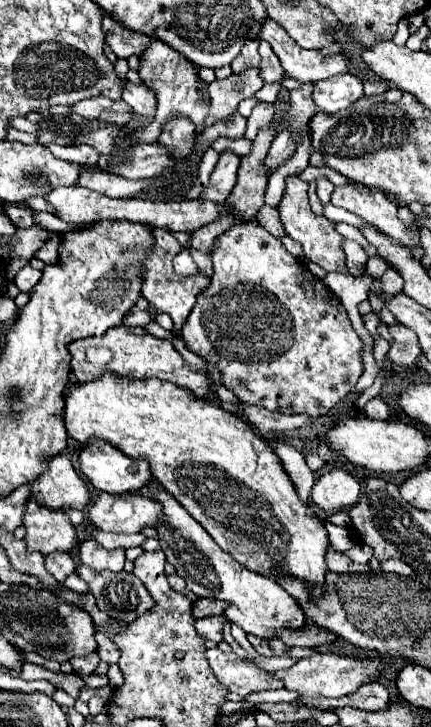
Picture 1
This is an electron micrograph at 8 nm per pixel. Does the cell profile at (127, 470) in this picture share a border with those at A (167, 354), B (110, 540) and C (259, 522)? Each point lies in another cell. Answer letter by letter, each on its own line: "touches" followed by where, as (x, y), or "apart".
A: apart
B: apart
C: touches (122, 453)

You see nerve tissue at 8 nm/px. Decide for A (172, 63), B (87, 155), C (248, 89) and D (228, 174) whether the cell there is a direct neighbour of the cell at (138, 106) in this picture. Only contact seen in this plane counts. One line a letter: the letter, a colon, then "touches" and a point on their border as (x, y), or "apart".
A: touches (155, 97)
B: apart
C: apart
D: apart

